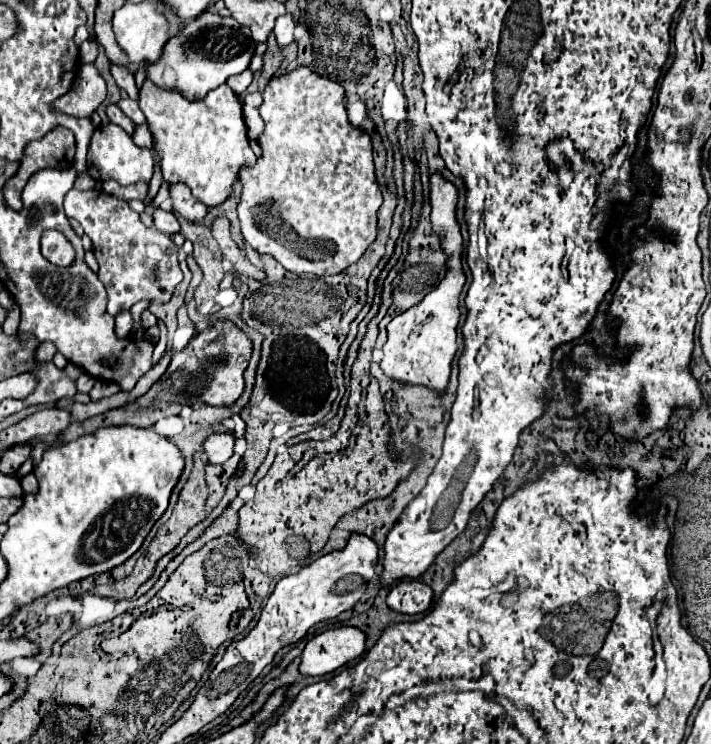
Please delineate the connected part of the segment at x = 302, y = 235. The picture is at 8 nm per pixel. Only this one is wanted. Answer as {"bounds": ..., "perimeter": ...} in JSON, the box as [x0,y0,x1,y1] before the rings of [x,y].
{"bounds":[239,67,383,277],"perimeter":[[[299,67],[295,71],[273,77],[271,83],[267,85],[265,93],[263,93],[263,103],[259,107],[259,115],[265,121],[265,131],[259,135],[259,147],[263,149],[263,155],[257,159],[257,163],[253,167],[241,171],[243,193],[241,193],[241,203],[239,203],[239,221],[241,221],[241,233],[243,233],[245,241],[257,253],[271,255],[273,259],[277,259],[291,273],[313,273],[313,275],[321,277],[321,275],[337,275],[337,273],[345,271],[349,265],[359,261],[361,255],[365,253],[365,249],[377,239],[377,211],[383,203],[383,195],[381,195],[381,189],[379,189],[377,179],[375,179],[371,135],[365,129],[353,127],[349,123],[347,109],[345,109],[345,89],[343,89],[343,85],[321,77],[319,73],[315,73],[309,67]]]}

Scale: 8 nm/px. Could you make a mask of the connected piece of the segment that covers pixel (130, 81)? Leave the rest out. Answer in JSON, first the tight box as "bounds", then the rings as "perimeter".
{"bounds":[111,65,139,99],"perimeter":[[[111,65],[111,75],[113,75],[113,79],[117,81],[117,85],[119,85],[123,91],[127,91],[129,99],[137,99],[139,91],[137,91],[137,87],[135,87],[135,77],[133,77],[133,73],[131,73],[127,67]]]}

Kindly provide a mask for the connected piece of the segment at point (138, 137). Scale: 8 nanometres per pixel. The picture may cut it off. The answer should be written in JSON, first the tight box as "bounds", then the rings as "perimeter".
{"bounds":[133,125,153,149],"perimeter":[[[139,125],[133,133],[133,141],[135,145],[139,147],[147,147],[147,149],[153,149],[153,141],[151,141],[151,131],[147,125]]]}

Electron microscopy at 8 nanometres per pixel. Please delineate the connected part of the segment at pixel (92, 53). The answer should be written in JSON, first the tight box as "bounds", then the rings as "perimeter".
{"bounds":[79,33,98,63],"perimeter":[[[94,33],[91,39],[86,40],[79,49],[79,55],[83,63],[92,63],[98,55],[97,37]]]}

